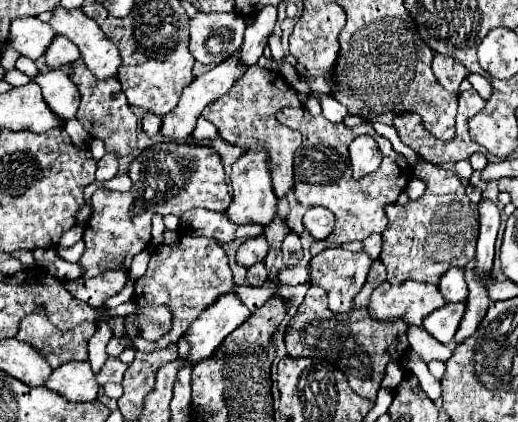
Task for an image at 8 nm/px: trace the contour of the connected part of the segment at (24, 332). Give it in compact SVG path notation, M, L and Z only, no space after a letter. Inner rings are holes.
M42 307L20 321L16 339L36 347L52 369L66 361L86 361L88 357L88 337L82 335L82 325L70 331L60 331L50 323L48 313Z

